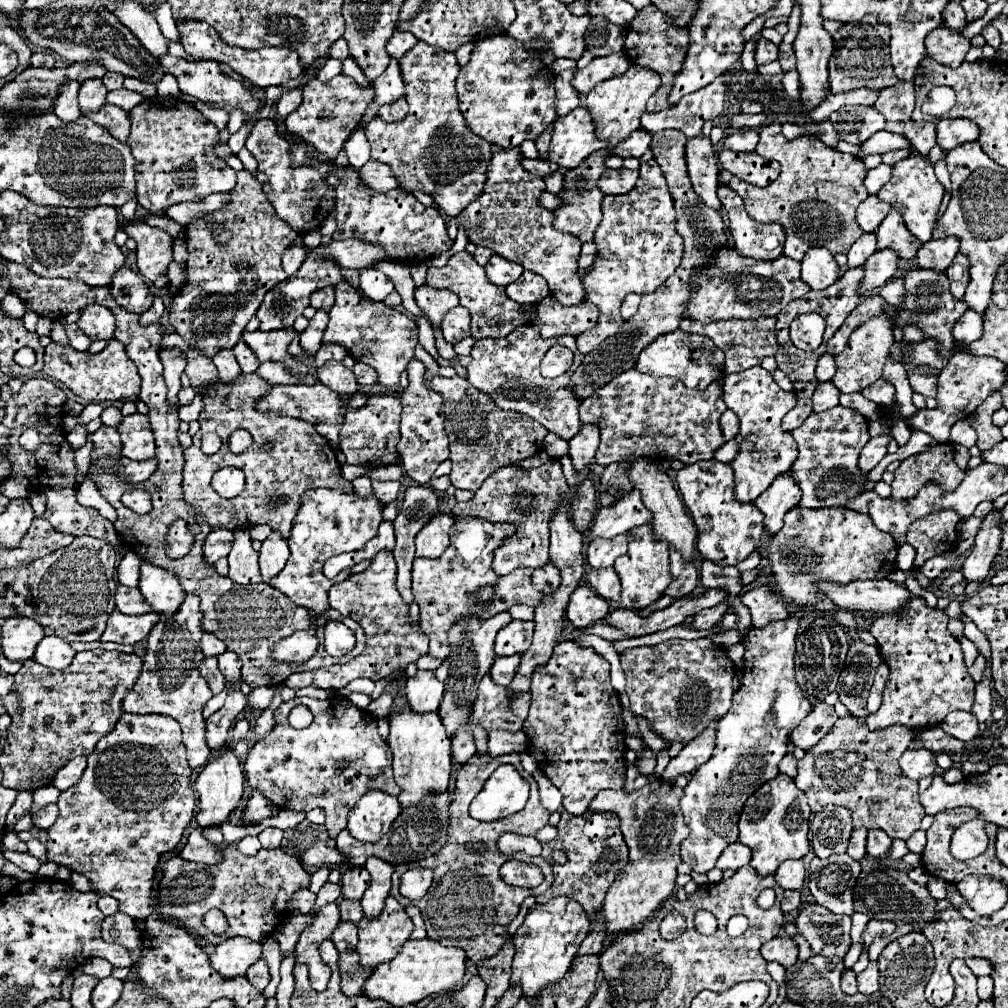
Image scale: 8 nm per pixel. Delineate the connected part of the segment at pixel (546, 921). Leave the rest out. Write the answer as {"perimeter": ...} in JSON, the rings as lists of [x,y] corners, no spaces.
{"perimeter":[[[558,896],[548,904],[536,904],[528,912],[524,924],[514,934],[516,954],[512,962],[512,984],[520,984],[524,996],[534,1000],[542,986],[564,978],[588,932],[590,932],[590,918],[584,912],[584,908],[576,904],[576,900],[568,896]]]}

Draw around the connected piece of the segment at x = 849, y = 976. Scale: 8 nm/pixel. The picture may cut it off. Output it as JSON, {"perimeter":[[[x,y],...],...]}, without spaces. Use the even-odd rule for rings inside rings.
{"perimeter":[[[844,970],[844,974],[842,974],[842,992],[844,994],[856,994],[858,992],[856,974],[852,970]]]}

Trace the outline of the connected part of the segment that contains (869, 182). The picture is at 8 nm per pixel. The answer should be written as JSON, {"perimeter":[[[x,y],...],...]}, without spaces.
{"perimeter":[[[880,164],[878,168],[868,170],[868,176],[866,176],[864,184],[866,184],[870,194],[878,194],[878,190],[888,182],[890,176],[892,176],[892,168],[888,164]]]}

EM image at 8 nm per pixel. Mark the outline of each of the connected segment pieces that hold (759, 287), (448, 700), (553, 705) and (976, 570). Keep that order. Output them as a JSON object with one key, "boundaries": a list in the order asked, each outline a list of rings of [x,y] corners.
{"boundaries":[[[[734,248],[718,250],[712,266],[700,268],[698,278],[692,282],[690,306],[686,306],[686,316],[702,324],[732,318],[760,318],[776,316],[786,304],[802,298],[810,288],[800,280],[800,262],[788,256],[780,256],[776,262],[756,262],[754,258],[744,258]]],[[[508,612],[504,614],[496,614],[490,620],[478,620],[478,618],[468,618],[464,622],[458,622],[450,632],[450,646],[452,646],[452,654],[450,654],[450,676],[446,678],[446,692],[444,692],[444,700],[438,708],[438,714],[442,718],[442,724],[446,726],[446,734],[448,738],[454,738],[458,732],[458,726],[466,726],[472,714],[472,706],[476,700],[476,690],[480,680],[488,674],[488,670],[494,664],[494,640],[500,628],[504,628],[506,624],[512,622],[512,616]]],[[[570,640],[556,644],[556,650],[546,666],[540,666],[532,676],[532,702],[530,714],[524,722],[528,736],[528,752],[536,758],[550,782],[562,792],[562,806],[570,814],[584,814],[588,804],[600,790],[620,790],[626,780],[624,764],[624,720],[622,706],[616,698],[616,690],[610,686],[610,664],[598,656],[592,648],[580,648]]],[[[998,510],[990,512],[984,518],[980,532],[976,534],[976,546],[972,548],[972,552],[966,558],[964,568],[962,568],[966,582],[984,582],[986,576],[988,576],[990,564],[1000,550],[1000,530],[1002,530],[1002,526],[998,524],[998,514],[1000,514]]]]}

